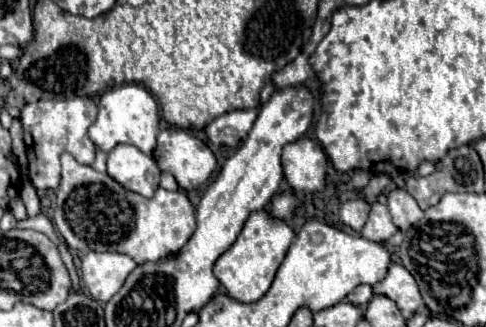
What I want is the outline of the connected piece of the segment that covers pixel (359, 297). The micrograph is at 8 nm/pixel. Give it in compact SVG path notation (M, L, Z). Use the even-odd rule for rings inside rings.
M359 285L359 287L355 287L355 289L347 295L347 301L351 301L351 303L357 305L357 307L365 307L365 305L371 301L371 297L373 297L371 287L369 287L369 285Z

